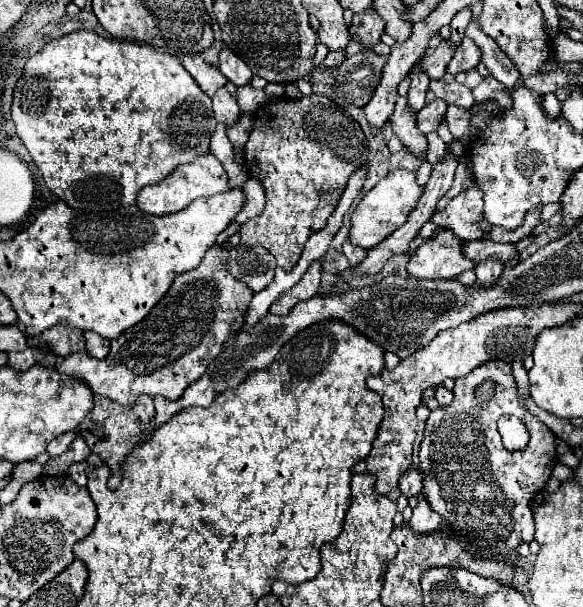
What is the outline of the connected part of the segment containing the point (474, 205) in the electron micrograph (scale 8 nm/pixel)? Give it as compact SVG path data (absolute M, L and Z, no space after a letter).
M473 187L469 191L459 193L457 197L451 199L451 203L443 209L437 211L431 221L439 229L449 229L455 233L457 239L481 239L483 233L479 231L479 219L483 219L483 193Z

